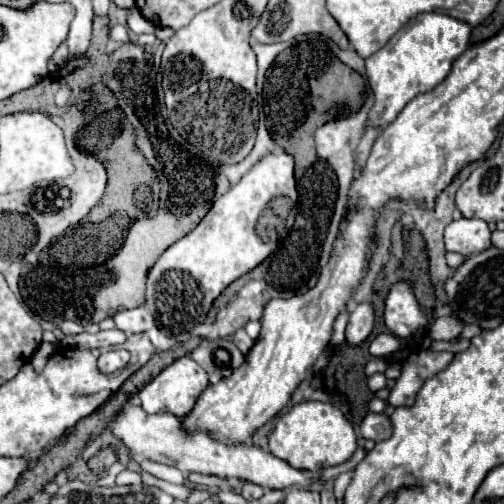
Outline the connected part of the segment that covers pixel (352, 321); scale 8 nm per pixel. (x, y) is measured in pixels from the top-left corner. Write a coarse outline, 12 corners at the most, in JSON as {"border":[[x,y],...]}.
{"border":[[358,303],[350,311],[346,341],[360,345],[372,333],[374,309]]}

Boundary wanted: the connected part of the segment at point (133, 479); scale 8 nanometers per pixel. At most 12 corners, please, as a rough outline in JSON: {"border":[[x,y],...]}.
{"border":[[124,469],[116,485],[138,485],[140,475]]}

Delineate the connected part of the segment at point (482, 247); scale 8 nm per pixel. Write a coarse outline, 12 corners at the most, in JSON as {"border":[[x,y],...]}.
{"border":[[456,219],[446,227],[446,251],[464,257],[492,245],[488,223]]}

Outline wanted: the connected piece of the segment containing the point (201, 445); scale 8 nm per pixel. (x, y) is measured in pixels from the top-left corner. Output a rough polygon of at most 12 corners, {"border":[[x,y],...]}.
{"border":[[126,403],[108,423],[136,457],[264,489],[308,487],[254,445],[186,433],[170,413]]}

